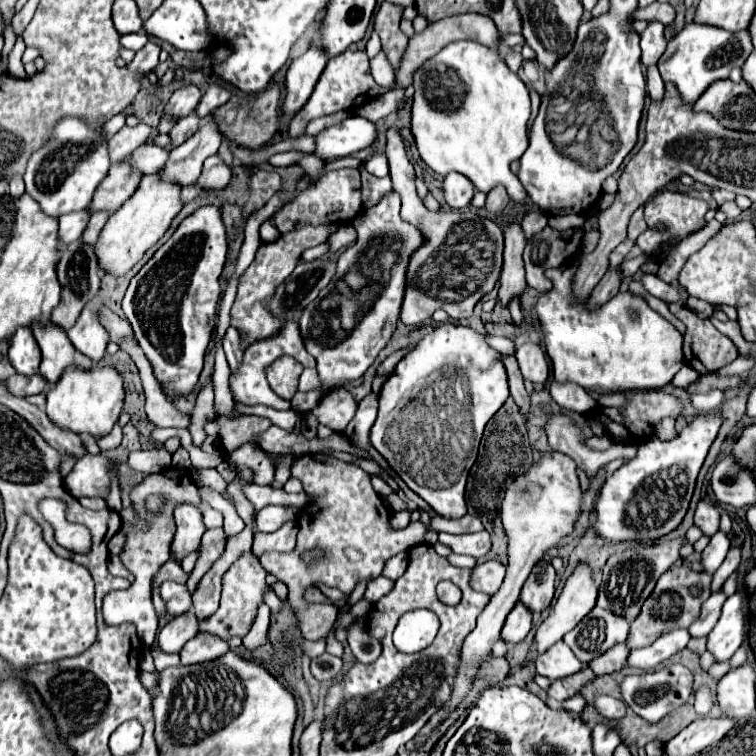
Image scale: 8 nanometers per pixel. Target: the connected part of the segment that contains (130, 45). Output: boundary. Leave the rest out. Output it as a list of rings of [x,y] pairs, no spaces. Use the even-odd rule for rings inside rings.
[[[138,31],[138,33],[128,33],[128,35],[122,35],[122,45],[124,45],[126,49],[132,49],[132,51],[138,51],[138,49],[142,49],[142,47],[146,45],[146,41],[148,41],[148,37],[146,37],[142,31]]]

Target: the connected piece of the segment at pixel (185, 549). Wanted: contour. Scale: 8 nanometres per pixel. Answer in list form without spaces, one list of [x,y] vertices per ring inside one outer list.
[[[180,503],[174,509],[174,521],[176,533],[172,541],[172,551],[176,559],[184,559],[186,553],[194,551],[200,545],[200,537],[206,531],[202,523],[202,511],[192,503]]]

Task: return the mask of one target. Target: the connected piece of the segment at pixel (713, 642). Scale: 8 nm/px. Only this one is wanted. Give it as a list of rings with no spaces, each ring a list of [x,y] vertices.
[[[738,589],[734,595],[730,595],[722,607],[722,615],[716,623],[716,627],[710,631],[708,635],[708,651],[714,653],[716,661],[726,661],[730,659],[736,649],[744,643],[746,639],[746,591],[744,589]]]

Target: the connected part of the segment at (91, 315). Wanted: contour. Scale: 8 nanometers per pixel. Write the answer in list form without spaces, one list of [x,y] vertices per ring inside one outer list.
[[[86,305],[82,309],[82,315],[74,323],[74,327],[68,331],[70,341],[78,351],[88,355],[94,363],[98,363],[104,357],[106,343],[108,343],[108,331],[100,323],[100,313],[92,309],[92,305]]]

